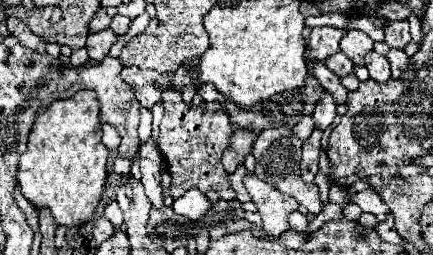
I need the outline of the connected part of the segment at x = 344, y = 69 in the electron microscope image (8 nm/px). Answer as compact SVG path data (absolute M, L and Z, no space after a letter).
M337 51L337 55L329 55L329 59L325 59L325 65L329 71L333 71L337 75L353 73L353 63L341 51Z

